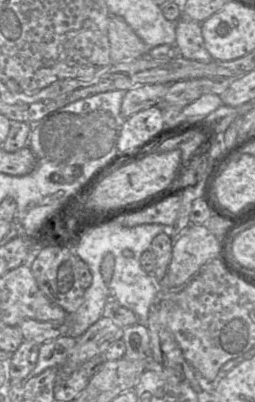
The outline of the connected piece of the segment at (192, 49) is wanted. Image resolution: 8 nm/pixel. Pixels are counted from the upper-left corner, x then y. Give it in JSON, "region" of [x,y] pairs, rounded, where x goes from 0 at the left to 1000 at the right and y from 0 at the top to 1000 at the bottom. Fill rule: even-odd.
{"region":[[[710,40],[690,55],[686,114],[706,139],[733,147],[820,157],[835,149],[812,127],[788,80],[788,57]]]}

